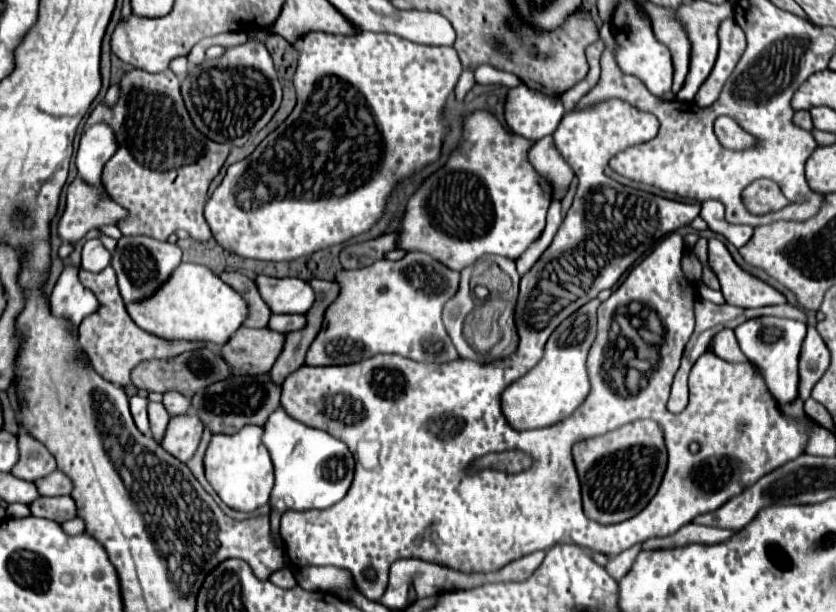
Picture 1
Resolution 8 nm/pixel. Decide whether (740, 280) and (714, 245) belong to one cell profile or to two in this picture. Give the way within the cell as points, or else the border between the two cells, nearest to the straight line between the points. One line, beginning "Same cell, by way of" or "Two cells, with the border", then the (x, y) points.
Same cell, by way of (739, 276)

